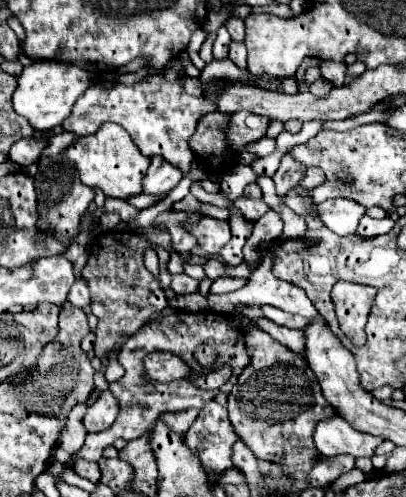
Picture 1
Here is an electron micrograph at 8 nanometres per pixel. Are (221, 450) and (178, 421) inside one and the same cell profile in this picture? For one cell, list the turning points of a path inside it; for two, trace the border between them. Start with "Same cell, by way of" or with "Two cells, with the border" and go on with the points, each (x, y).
Two cells, with the border (185, 435), (191, 424), (197, 419), (200, 411)

